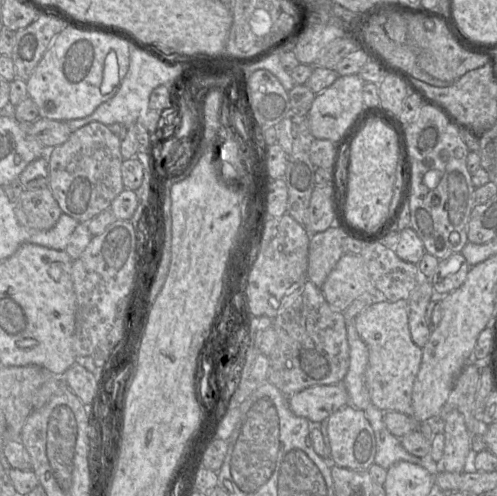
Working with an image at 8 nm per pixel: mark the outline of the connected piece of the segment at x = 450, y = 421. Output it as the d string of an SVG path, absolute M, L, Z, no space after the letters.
M452 410L446 417L444 436L444 470L451 473L463 472L467 457L472 451L471 434L466 427L464 416L458 410Z

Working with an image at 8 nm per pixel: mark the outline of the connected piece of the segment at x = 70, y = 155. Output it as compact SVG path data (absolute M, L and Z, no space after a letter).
M91 122L73 131L65 143L48 151L48 188L62 213L79 223L88 223L110 207L112 201L125 189L121 174L124 159L120 146L120 138L107 125Z

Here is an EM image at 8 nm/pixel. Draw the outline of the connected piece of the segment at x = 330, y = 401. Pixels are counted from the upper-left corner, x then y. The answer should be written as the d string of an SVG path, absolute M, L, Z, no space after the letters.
M343 383L311 386L288 397L291 411L296 416L308 419L311 423L320 423L327 420L332 413L348 403L348 393Z

